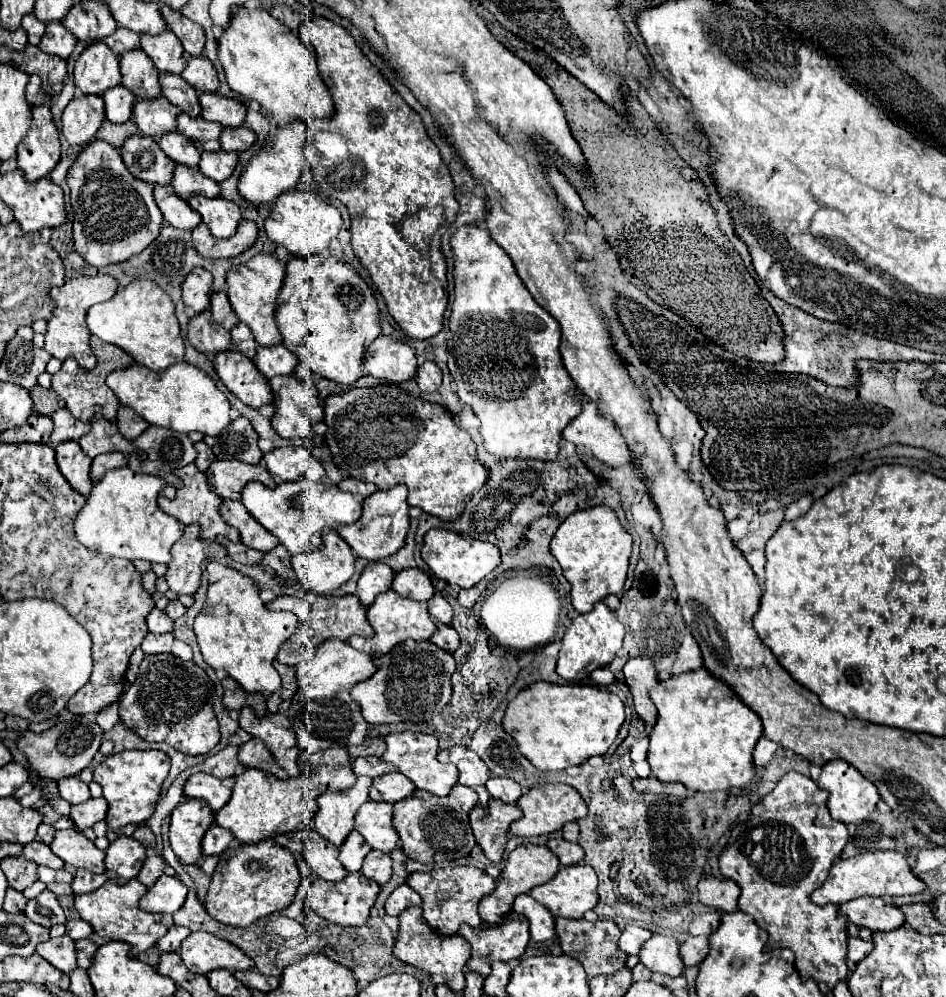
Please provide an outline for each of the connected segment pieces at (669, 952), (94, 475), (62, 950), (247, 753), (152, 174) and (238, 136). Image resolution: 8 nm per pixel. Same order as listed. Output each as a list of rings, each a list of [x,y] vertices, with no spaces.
[[[653,935],[639,951],[641,963],[653,973],[677,977],[683,973],[685,963],[679,955],[679,941],[667,935]]]
[[[117,451],[103,453],[103,455],[95,457],[93,465],[91,465],[91,479],[93,479],[93,483],[97,483],[103,477],[105,471],[115,469],[115,467],[123,467],[123,465],[127,465],[127,459],[125,459],[123,453],[117,453]]]
[[[67,935],[57,937],[57,939],[47,939],[47,941],[39,943],[39,947],[35,951],[63,973],[69,973],[71,969],[77,967],[75,945],[73,945],[73,939]]]
[[[251,739],[251,741],[247,741],[247,743],[243,743],[239,747],[239,761],[245,767],[257,767],[257,769],[269,771],[269,773],[273,773],[279,779],[287,779],[289,777],[287,771],[281,769],[275,763],[271,751],[267,751],[267,745],[263,741],[259,741],[259,739]]]
[[[131,135],[121,145],[127,169],[147,183],[171,183],[175,161],[163,153],[159,143],[147,135]]]
[[[225,127],[221,133],[221,149],[241,153],[255,143],[255,133],[249,127]]]

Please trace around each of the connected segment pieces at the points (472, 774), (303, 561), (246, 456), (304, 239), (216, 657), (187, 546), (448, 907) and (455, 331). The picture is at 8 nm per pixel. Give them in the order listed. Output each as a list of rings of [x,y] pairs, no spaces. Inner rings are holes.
[[[455,745],[439,751],[437,759],[441,763],[455,763],[459,769],[459,783],[471,787],[479,795],[479,805],[487,807],[489,791],[485,789],[485,781],[491,777],[491,771],[487,771],[487,765],[479,759],[477,753],[467,747]]]
[[[335,529],[323,531],[323,547],[291,557],[291,565],[305,591],[333,593],[353,575],[355,553]]]
[[[245,417],[231,421],[217,437],[203,437],[217,459],[239,459],[251,465],[257,465],[263,457],[261,449],[257,447],[257,439],[259,435],[255,435],[255,429],[251,423],[247,423]]]
[[[287,191],[275,199],[271,213],[265,219],[265,233],[273,243],[283,245],[293,257],[307,257],[327,253],[329,243],[337,237],[341,225],[343,219],[339,209],[323,198],[309,191]]]
[[[211,561],[207,565],[209,589],[201,613],[195,617],[195,635],[203,659],[213,669],[225,669],[245,691],[277,691],[281,677],[273,667],[277,649],[297,629],[297,615],[291,611],[269,611],[259,597],[259,587],[251,577]]]
[[[187,525],[183,537],[171,549],[171,561],[167,563],[165,581],[171,591],[183,595],[195,595],[201,579],[201,565],[213,553],[213,543],[197,537],[199,527]]]
[[[449,867],[449,869],[433,869],[429,873],[411,873],[407,877],[407,885],[411,885],[423,899],[423,919],[439,931],[441,935],[455,935],[461,923],[469,923],[471,927],[481,925],[481,917],[477,913],[477,903],[483,895],[489,895],[495,889],[493,877],[477,867]]]
[[[463,225],[457,229],[457,233],[451,237],[451,249],[453,249],[453,259],[455,259],[455,271],[453,271],[453,279],[455,279],[455,301],[451,305],[451,317],[449,317],[449,339],[447,339],[447,367],[449,373],[453,377],[453,381],[457,383],[459,391],[459,399],[467,405],[471,405],[473,413],[479,417],[481,421],[481,437],[485,443],[485,449],[491,455],[497,457],[519,457],[519,459],[541,459],[541,461],[553,461],[557,457],[559,451],[559,441],[561,441],[561,431],[565,429],[565,425],[575,419],[581,413],[581,391],[575,387],[573,379],[569,377],[563,361],[561,361],[561,353],[559,353],[559,341],[561,341],[561,327],[559,323],[541,307],[535,303],[533,295],[527,291],[527,287],[523,285],[523,281],[519,279],[515,265],[511,261],[511,257],[489,237],[489,231],[485,227],[477,227],[477,225]]]

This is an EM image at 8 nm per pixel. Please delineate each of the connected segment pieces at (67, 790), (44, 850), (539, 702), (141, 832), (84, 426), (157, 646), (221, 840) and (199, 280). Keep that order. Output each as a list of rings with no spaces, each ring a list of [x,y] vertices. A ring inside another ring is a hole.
[[[73,775],[59,779],[57,781],[57,787],[59,787],[59,795],[65,801],[69,801],[71,805],[83,803],[83,801],[89,799],[89,787],[87,787],[87,783],[83,783],[81,779],[77,779]]]
[[[35,839],[33,843],[27,843],[23,849],[23,855],[31,861],[35,861],[37,865],[47,865],[53,869],[61,869],[65,863],[51,851],[51,847],[39,839]]]
[[[533,683],[519,691],[507,705],[503,729],[517,741],[519,751],[541,771],[561,771],[571,765],[605,755],[625,721],[623,701],[591,685],[555,685]]]
[[[139,825],[139,827],[135,829],[133,837],[135,837],[139,843],[143,843],[145,847],[153,847],[153,845],[155,845],[155,835],[153,835],[153,831],[151,831],[147,825]]]
[[[69,409],[55,411],[55,415],[51,419],[55,423],[55,429],[51,433],[51,445],[53,447],[57,443],[63,443],[63,441],[77,441],[83,435],[87,435],[87,431],[91,431],[91,423],[83,423],[83,421],[75,419],[69,413]]]
[[[163,633],[163,635],[147,635],[141,643],[143,653],[169,653],[173,645],[173,633]]]
[[[211,825],[211,829],[203,837],[203,853],[205,855],[223,853],[227,849],[227,845],[231,843],[231,839],[233,839],[231,831],[227,831],[225,827],[219,827],[219,825]]]
[[[195,267],[195,271],[191,271],[185,281],[181,283],[181,291],[183,291],[183,303],[193,307],[195,313],[203,311],[209,305],[209,293],[211,293],[211,273]]]

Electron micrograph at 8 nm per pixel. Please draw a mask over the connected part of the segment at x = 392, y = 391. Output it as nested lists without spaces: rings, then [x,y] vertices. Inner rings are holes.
[[[379,385],[369,389],[349,389],[341,395],[325,399],[325,441],[333,453],[335,465],[347,475],[361,481],[371,481],[379,489],[391,489],[397,483],[405,483],[409,489],[407,503],[419,507],[425,513],[443,521],[457,519],[469,499],[485,485],[487,469],[479,463],[475,443],[461,431],[447,409],[435,403],[427,403],[397,387]]]

